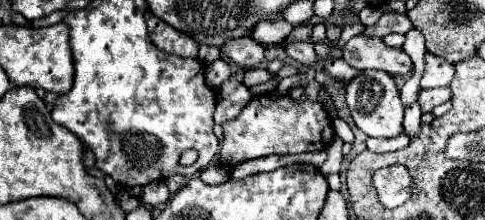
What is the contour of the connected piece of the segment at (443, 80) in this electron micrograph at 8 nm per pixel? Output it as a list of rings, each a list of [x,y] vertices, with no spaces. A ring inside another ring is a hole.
[[[432,53],[426,55],[426,71],[422,77],[422,89],[432,89],[432,87],[448,87],[456,69],[452,63],[444,61],[442,57],[436,57]]]

